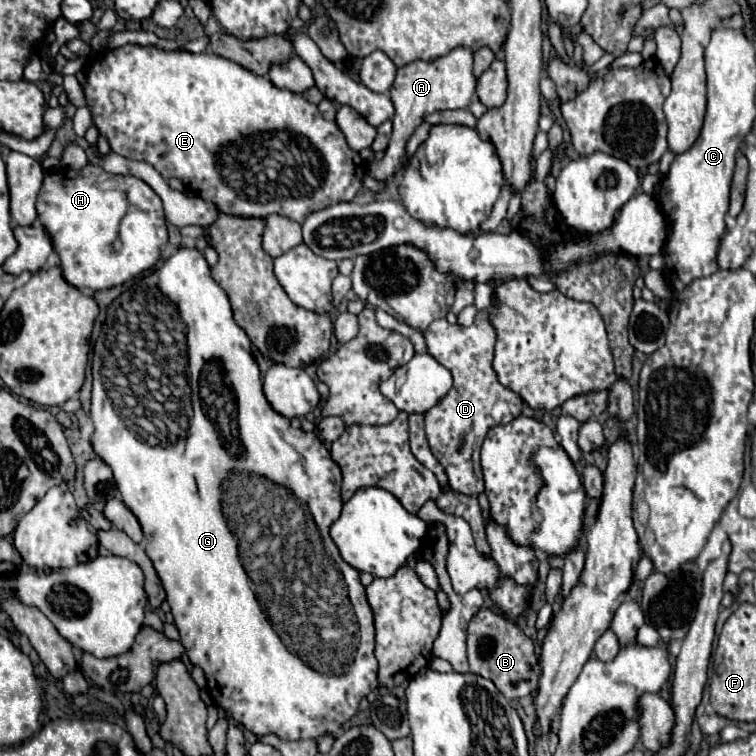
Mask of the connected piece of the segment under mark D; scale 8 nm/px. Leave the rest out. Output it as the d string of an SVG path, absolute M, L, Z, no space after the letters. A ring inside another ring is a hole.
M443 318L435 320L425 332L425 340L431 356L449 368L455 380L449 394L425 414L429 448L445 468L451 490L459 494L479 496L483 492L483 474L479 464L481 444L493 426L509 424L521 414L523 400L519 394L499 384L497 374L491 366L495 328L489 318L477 318L471 326L451 326Z

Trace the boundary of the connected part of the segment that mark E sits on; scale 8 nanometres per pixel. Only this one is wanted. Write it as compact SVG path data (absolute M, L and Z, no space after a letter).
M137 44L107 48L107 50L103 50L103 56L97 54L91 60L91 66L87 70L87 82L83 86L83 94L85 94L87 106L93 114L93 122L97 126L99 134L103 134L107 138L107 142L115 154L121 154L131 160L143 160L143 162L149 160L149 164L165 180L179 178L187 190L191 190L193 194L197 194L199 198L203 198L207 202L215 204L219 208L219 212L223 212L223 214L251 216L251 218L267 218L269 214L279 214L279 216L285 216L285 218L291 218L291 220L303 224L303 220L311 212L323 210L337 202L353 200L363 184L365 162L359 158L359 154L355 150L351 150L347 146L347 140L345 140L343 132L339 130L339 126L335 122L323 120L323 116L319 116L319 110L315 104L307 102L301 94L295 94L289 90L279 90L271 84L269 78L255 76L253 72L247 72L243 66L239 66L231 60L223 60L221 56L215 56L215 54L205 54L205 52L193 54L187 50L161 50L155 46L137 46Z

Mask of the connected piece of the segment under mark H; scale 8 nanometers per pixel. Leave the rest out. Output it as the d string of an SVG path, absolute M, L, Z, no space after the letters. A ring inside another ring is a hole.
M87 164L77 172L65 168L47 172L37 198L37 214L59 254L63 278L75 288L107 290L119 286L155 266L167 246L167 226L159 196L143 180L109 174L95 164Z

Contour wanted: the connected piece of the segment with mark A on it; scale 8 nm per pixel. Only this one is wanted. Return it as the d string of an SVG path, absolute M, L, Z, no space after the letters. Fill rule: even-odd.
M455 48L447 56L441 56L433 62L415 60L403 68L397 70L397 78L391 86L391 100L395 106L393 116L393 136L389 142L389 148L381 162L369 162L367 172L379 182L385 182L387 178L403 172L407 166L407 154L405 146L407 140L413 136L415 128L425 120L425 116L441 110L457 110L467 108L471 102L471 96L475 94L475 76L473 76L473 52L469 48Z

